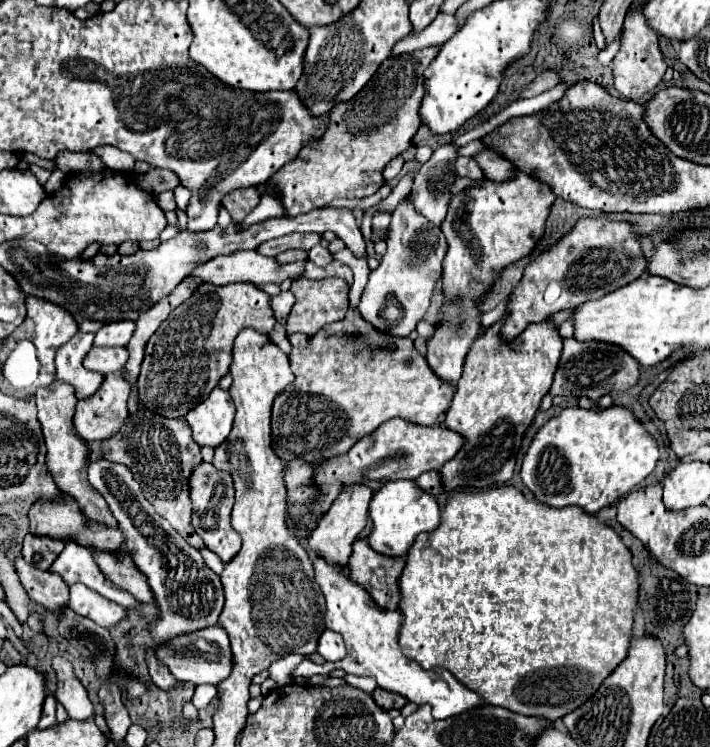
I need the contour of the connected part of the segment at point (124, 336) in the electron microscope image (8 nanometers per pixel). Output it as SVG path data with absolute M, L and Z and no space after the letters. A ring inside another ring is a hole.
M120 320L106 324L96 332L94 344L98 346L126 346L136 330L136 324L132 320Z

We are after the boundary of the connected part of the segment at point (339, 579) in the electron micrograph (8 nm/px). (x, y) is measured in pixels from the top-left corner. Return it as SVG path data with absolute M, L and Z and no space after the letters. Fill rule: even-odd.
M310 554L314 572L316 572L316 582L320 584L320 590L326 598L326 626L334 632L340 632L346 644L346 656L337 662L325 662L322 665L305 659L292 673L294 678L314 675L326 675L335 669L342 669L348 674L356 676L368 676L378 682L380 688L402 694L414 704L430 704L432 706L432 716L442 720L456 716L460 712L466 712L474 706L482 704L482 698L468 690L464 684L460 684L448 670L444 668L434 668L434 670L424 670L418 662L408 660L398 646L398 630L402 622L402 614L398 610L384 610L378 604L374 604L372 596L354 580L350 580L348 568L336 566L326 562L322 556Z

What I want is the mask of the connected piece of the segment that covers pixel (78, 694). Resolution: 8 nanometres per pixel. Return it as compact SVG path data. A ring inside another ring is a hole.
M54 658L52 668L58 672L58 690L56 700L66 708L68 716L74 720L86 720L94 716L94 706L88 698L86 688L76 680L72 664L66 658Z

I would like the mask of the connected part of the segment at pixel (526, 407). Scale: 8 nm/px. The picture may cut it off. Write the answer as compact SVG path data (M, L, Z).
M502 320L486 328L466 354L462 378L446 410L446 428L466 436L464 448L440 470L446 490L484 490L500 486L512 478L522 434L532 424L540 400L548 394L558 360L562 356L562 336L550 322L530 324L512 342L502 340Z

